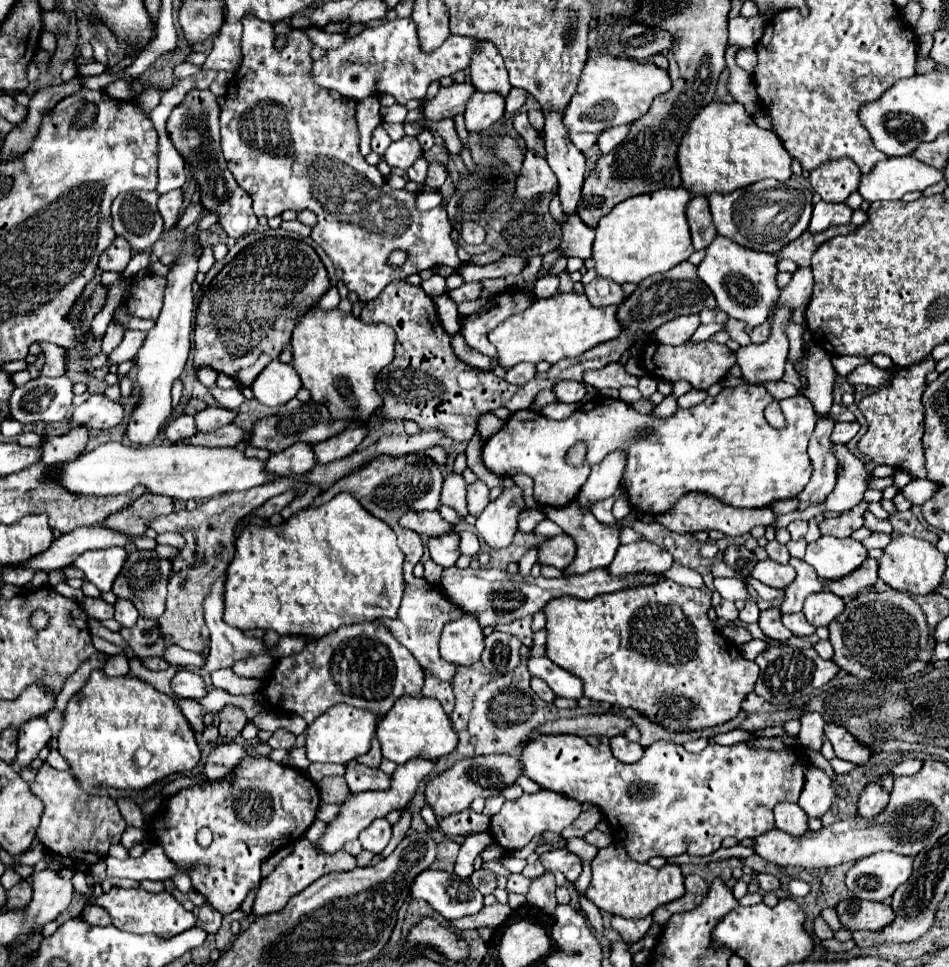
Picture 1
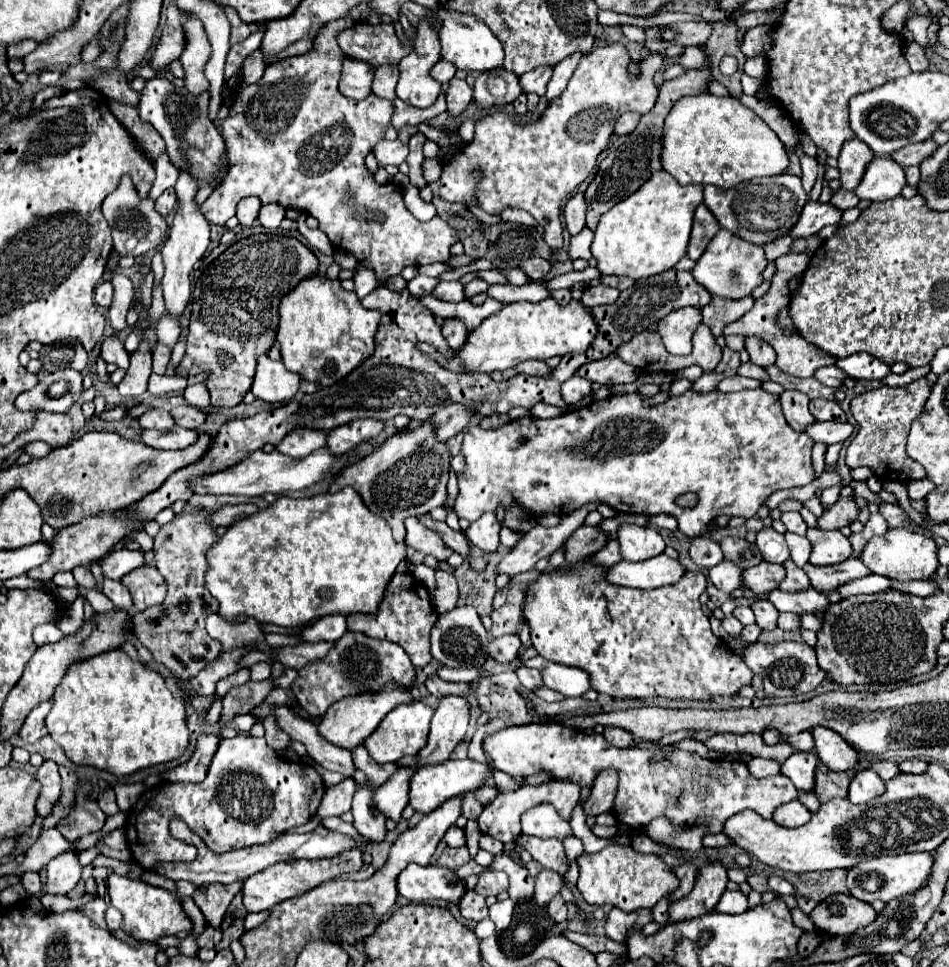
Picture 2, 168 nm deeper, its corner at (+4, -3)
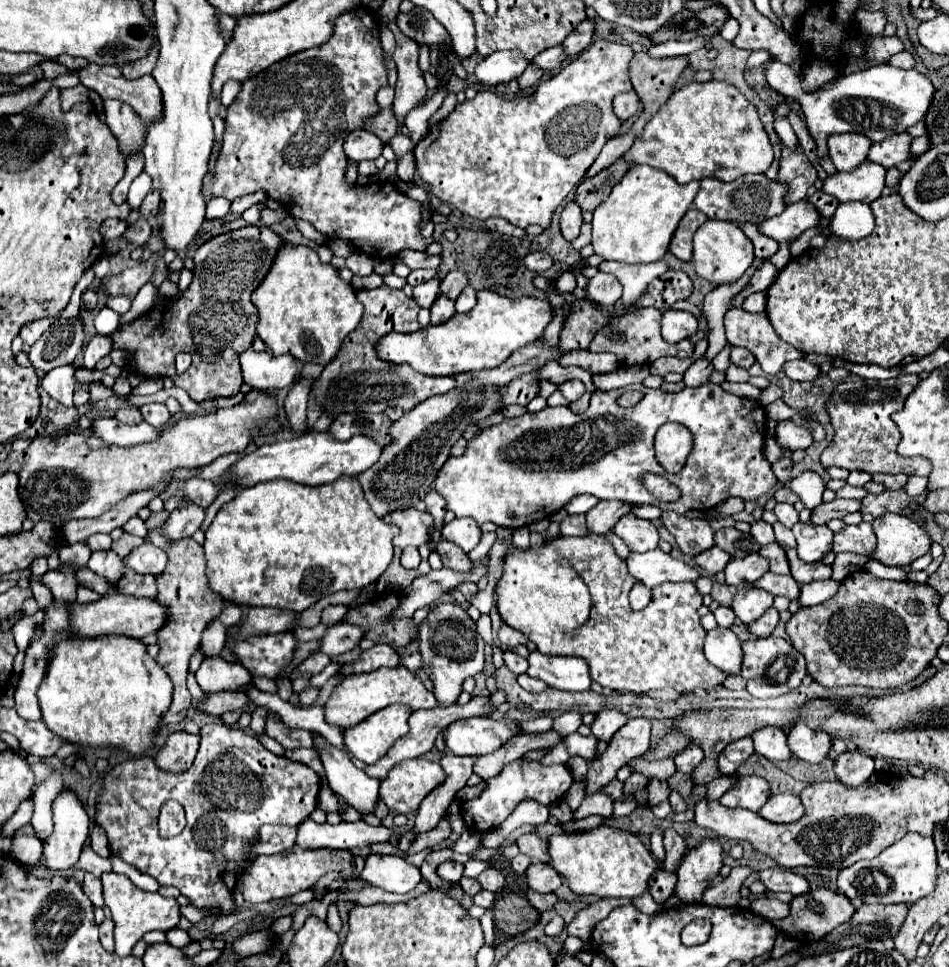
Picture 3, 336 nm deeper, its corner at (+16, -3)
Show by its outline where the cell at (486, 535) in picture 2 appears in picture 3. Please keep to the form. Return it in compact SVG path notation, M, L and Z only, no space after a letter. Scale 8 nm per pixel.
M462 517L462 519L454 519L452 523L448 523L442 529L442 537L448 539L450 543L462 547L466 553L470 553L480 543L482 529L474 519Z

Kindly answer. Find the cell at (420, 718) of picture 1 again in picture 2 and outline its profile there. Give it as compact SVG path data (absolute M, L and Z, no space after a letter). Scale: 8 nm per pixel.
M416 701L408 707L396 707L396 711L392 711L392 715L386 715L384 723L380 723L380 727L376 727L372 735L368 735L364 747L368 747L368 753L376 763L394 763L404 755L416 755L428 739L432 715L434 709L422 701Z

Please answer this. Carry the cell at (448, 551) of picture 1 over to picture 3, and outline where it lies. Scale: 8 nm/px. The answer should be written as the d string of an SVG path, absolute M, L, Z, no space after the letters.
M406 509L406 511L390 513L384 521L388 525L396 525L400 529L400 533L394 537L394 545L400 549L404 549L408 545L420 547L420 545L428 545L432 541L434 519L430 513Z

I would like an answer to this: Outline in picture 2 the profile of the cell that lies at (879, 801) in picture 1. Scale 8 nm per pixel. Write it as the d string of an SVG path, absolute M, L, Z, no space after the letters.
M862 769L850 781L848 799L852 803L862 805L862 803L866 803L882 793L884 793L884 781L880 779L880 775L874 769Z

